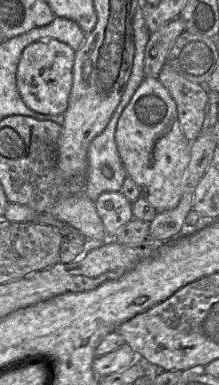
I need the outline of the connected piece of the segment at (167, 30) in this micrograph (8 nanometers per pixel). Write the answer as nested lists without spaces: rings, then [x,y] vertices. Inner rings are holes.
[[[175,18],[151,33],[145,47],[144,76],[157,78],[167,54],[176,39],[185,31],[184,21]]]

